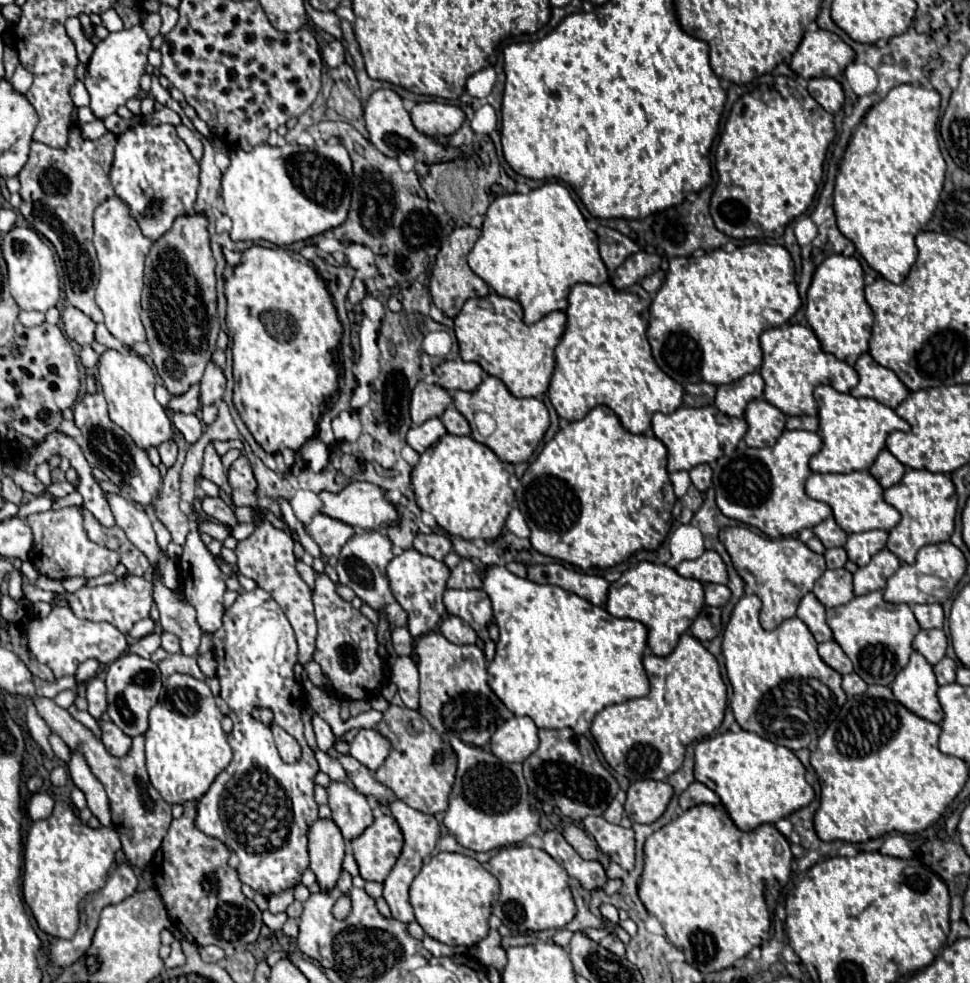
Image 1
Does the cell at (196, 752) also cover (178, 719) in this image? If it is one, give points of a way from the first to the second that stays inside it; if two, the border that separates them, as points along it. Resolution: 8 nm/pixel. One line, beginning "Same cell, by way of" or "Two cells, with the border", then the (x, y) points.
Same cell, by way of (189, 743), (187, 731)

